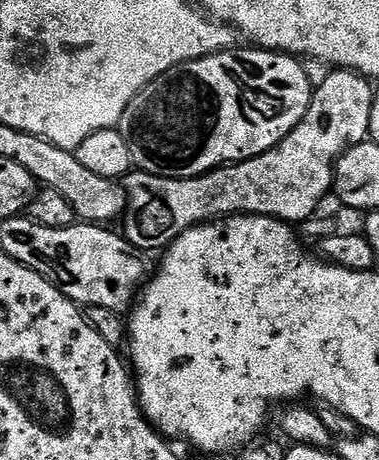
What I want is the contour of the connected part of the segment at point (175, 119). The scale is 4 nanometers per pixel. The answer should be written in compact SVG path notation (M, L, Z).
M245 45L242 51L237 50L216 51L214 55L204 55L198 59L175 65L170 71L148 83L133 98L131 105L127 105L127 109L123 113L119 130L123 141L127 141L127 149L131 149L134 168L168 179L199 177L206 175L209 171L214 171L217 167L227 167L230 163L242 163L251 157L259 157L259 153L267 153L267 149L279 145L279 141L283 141L283 137L287 137L287 133L291 133L291 129L295 129L295 125L299 125L299 121L307 113L309 106L313 104L313 92L315 90L305 72L304 62L291 55L282 55L279 51L263 51L252 45Z

